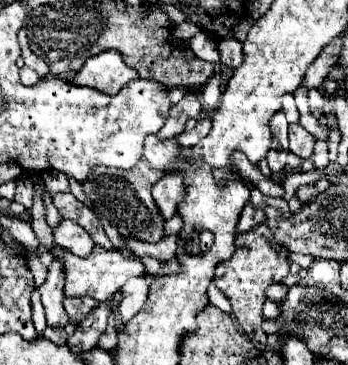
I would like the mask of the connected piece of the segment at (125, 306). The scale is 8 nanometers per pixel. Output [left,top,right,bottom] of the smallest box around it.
[118,275,148,321]

